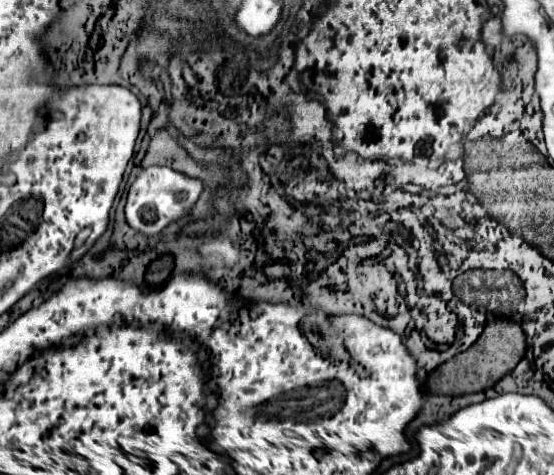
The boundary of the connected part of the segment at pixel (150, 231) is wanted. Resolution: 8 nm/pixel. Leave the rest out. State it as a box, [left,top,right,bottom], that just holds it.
[125,167,201,235]

